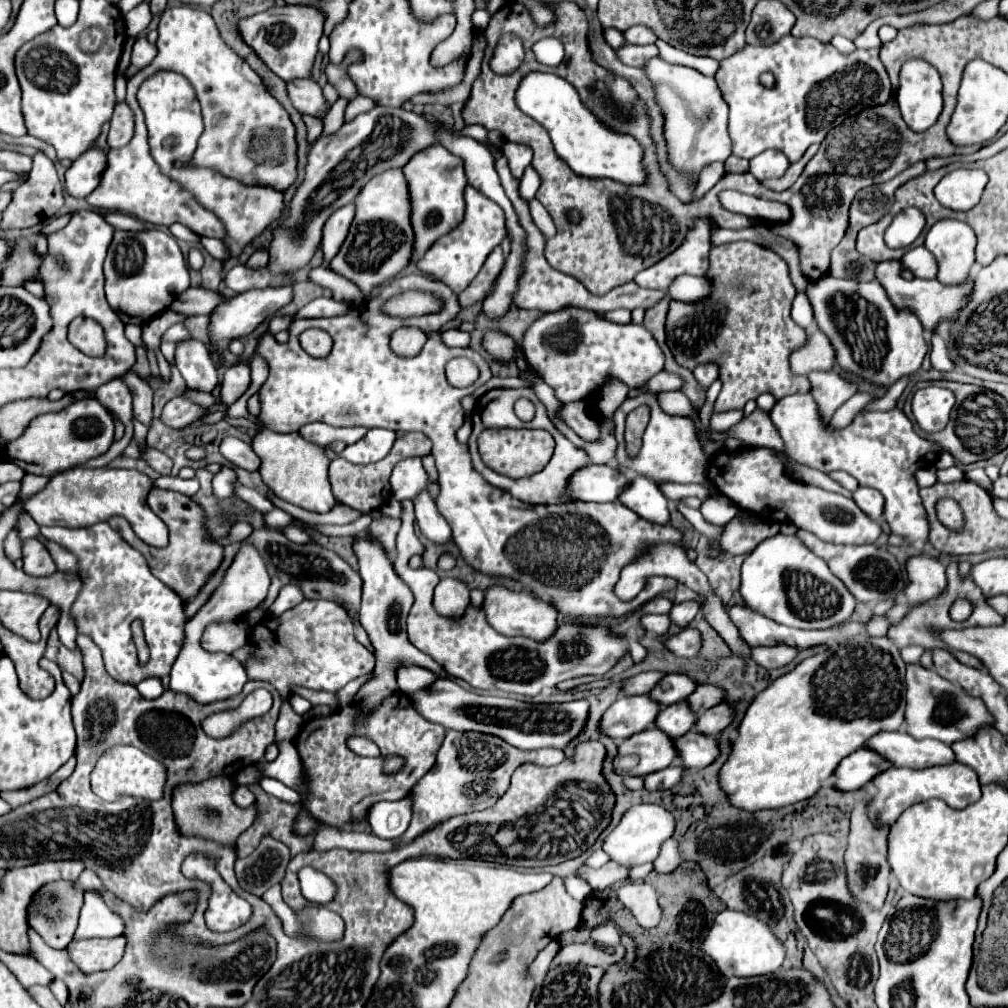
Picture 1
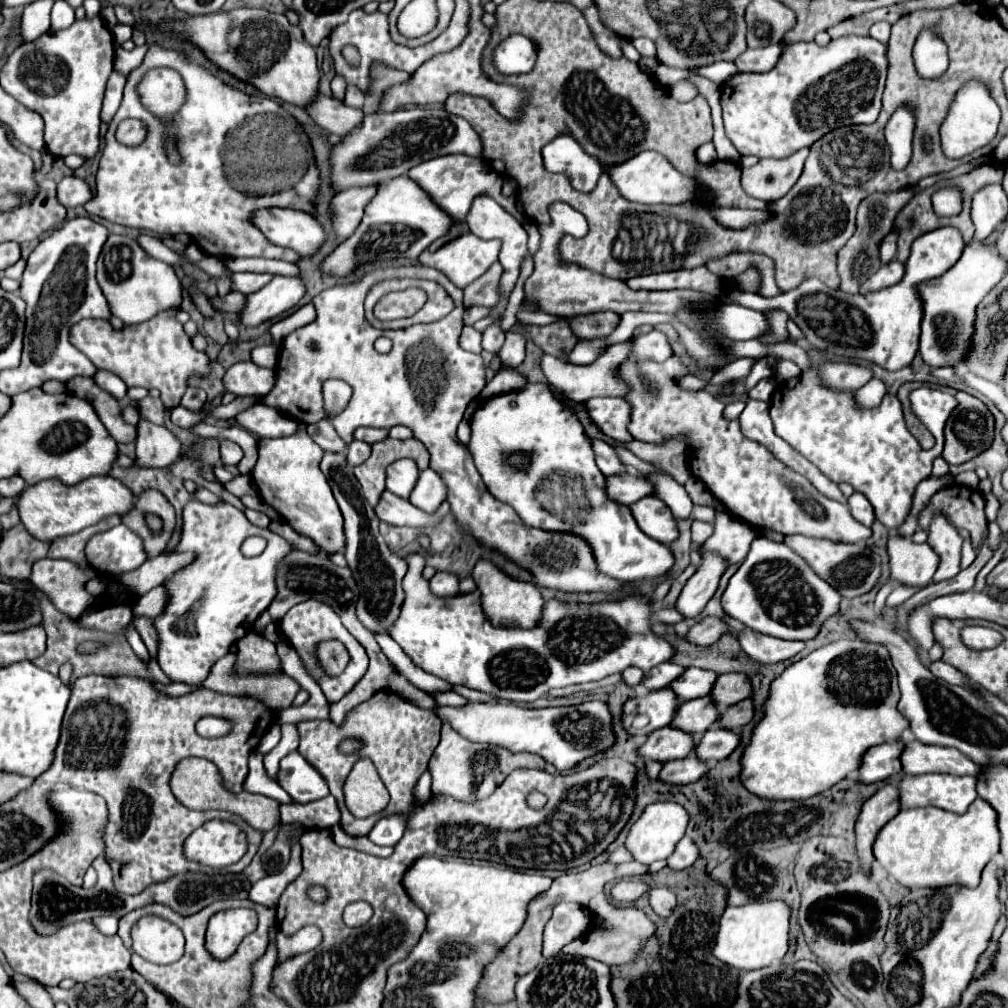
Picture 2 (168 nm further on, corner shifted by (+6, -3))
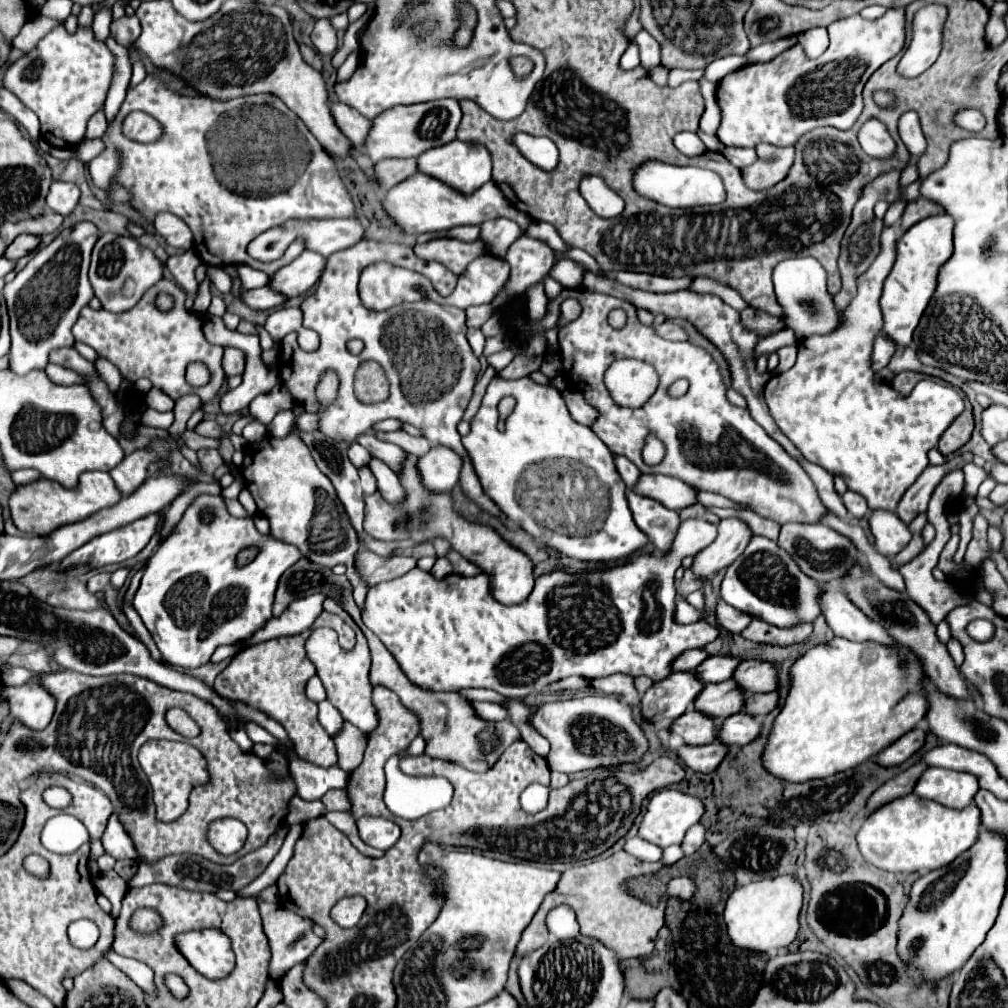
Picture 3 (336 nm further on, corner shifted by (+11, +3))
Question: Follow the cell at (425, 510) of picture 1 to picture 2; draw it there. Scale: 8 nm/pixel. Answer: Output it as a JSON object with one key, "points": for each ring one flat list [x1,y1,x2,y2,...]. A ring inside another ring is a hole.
{"points":[[425,469,419,475,419,481,415,489,411,491,409,501,419,507,425,513,433,513,439,509,439,505,447,499,447,485,443,485,443,479,439,473,433,473,433,469]]}

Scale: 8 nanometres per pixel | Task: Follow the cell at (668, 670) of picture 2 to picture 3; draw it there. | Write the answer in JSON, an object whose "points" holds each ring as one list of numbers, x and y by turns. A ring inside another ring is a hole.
{"points":[[692,649,692,651,684,651,682,655,678,655,674,661,672,661,672,671,682,671,682,673,690,673,696,665,700,665,704,659,706,659,706,651,702,649]]}

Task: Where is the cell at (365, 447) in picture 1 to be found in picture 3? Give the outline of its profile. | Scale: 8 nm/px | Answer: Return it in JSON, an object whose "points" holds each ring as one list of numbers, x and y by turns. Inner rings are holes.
{"points":[[352,443,352,445,348,447,348,457,350,457,350,461,352,461,356,467,364,467,364,465,368,465,370,459,372,459,370,451,368,451,366,447,362,447,360,443]]}

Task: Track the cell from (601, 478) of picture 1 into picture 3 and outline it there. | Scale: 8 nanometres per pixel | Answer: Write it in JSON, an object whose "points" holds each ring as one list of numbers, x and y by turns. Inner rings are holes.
{"points":[[642,473,632,487,634,493,660,501,670,509,682,509,696,501,696,491,688,483,666,475,646,475]]}

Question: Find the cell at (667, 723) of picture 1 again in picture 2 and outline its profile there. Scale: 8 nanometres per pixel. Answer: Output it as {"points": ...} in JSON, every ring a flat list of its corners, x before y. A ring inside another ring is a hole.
{"points":[[707,695,707,697,701,697,701,699,691,699,691,701,685,701,675,719,673,719,673,727,677,729,683,729,687,733,695,733,697,737,701,737,713,723,719,721,719,709,717,705,713,703,713,699]]}

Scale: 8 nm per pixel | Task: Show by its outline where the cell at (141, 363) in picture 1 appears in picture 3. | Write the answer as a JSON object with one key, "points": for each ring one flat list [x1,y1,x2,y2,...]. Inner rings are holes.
{"points":[[162,279,150,291,146,291,136,307,126,313,110,313,104,309,94,311,90,307,84,307,72,327,72,335,78,343,90,345,94,351,98,351,100,357,116,365,124,379,138,381,146,377,154,387,162,389,172,399,194,391,202,397,202,403,206,403,216,395,224,381,222,347,210,345,204,339,202,321,184,309,184,301,186,293,174,281],[160,293,166,293,174,299,174,307,170,311,162,311,156,305,156,297],[192,361,202,361,210,371,210,381,202,387,194,387,186,381,186,367]]}

